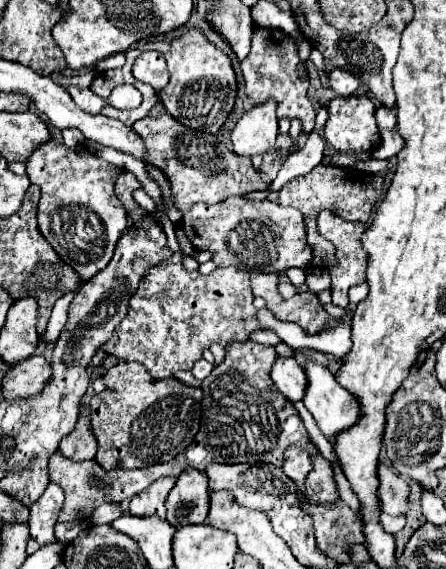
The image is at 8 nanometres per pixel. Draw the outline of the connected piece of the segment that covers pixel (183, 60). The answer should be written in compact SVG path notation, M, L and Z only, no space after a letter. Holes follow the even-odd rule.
M188 30L186 34L182 34L180 38L172 40L172 42L148 42L136 48L130 48L126 52L126 64L122 68L116 70L106 70L96 74L94 82L90 84L90 90L94 94L98 94L100 98L108 100L110 92L118 86L118 84L132 84L141 92L142 102L138 108L134 110L118 110L114 106L110 106L106 102L106 106L102 108L104 116L122 120L126 126L132 126L136 120L144 118L157 100L164 104L164 108L168 110L168 114L172 114L178 122L182 122L184 126L190 126L194 130L200 132L208 132L208 134L216 134L218 128L224 124L224 120L228 118L230 110L234 108L234 100L236 100L236 76L234 76L234 68L230 64L230 58L226 54L222 54L218 48L214 48L212 42L208 42L202 32L198 30ZM146 50L156 50L166 58L168 64L168 72L170 72L170 82L164 86L164 90L155 91L150 85L138 82L132 76L132 64L134 58L138 58L142 52Z

